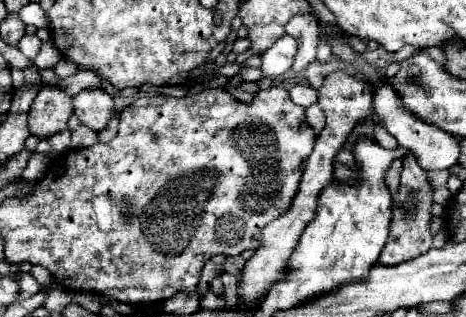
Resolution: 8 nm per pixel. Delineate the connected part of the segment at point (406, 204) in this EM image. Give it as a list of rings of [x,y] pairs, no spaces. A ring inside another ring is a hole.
[[[408,154],[404,158],[402,168],[402,180],[400,180],[398,196],[392,202],[394,220],[390,226],[390,238],[380,254],[378,264],[382,266],[396,266],[400,262],[406,262],[410,258],[416,258],[432,248],[432,236],[430,236],[430,206],[432,206],[432,188],[426,178],[426,170],[422,170],[414,158],[414,154]]]

